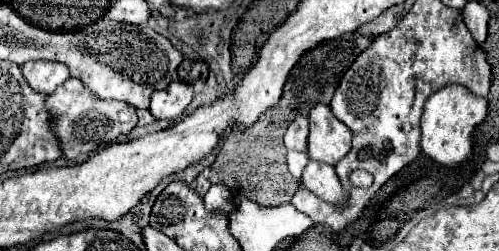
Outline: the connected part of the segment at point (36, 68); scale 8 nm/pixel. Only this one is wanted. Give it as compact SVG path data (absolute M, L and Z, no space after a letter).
M29 61L23 67L23 75L27 83L33 87L37 93L53 93L63 81L69 79L69 69L63 63L51 63L51 61Z

